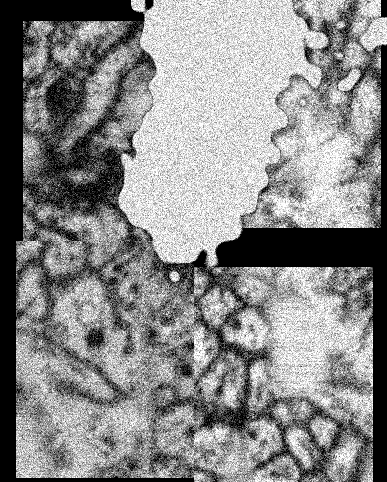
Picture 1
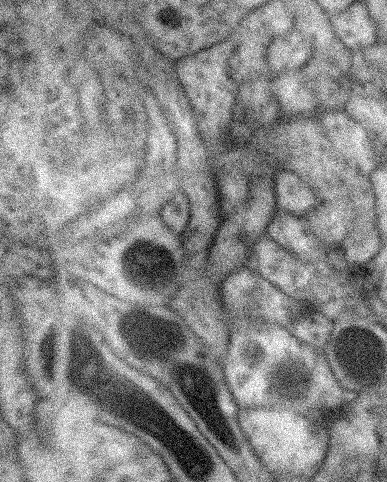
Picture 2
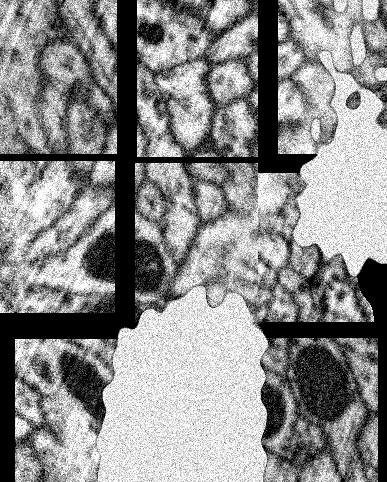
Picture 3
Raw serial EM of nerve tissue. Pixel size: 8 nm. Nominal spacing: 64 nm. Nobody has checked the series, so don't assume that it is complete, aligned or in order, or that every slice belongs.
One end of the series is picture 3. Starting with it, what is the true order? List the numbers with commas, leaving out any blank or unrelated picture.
3, 2, 1

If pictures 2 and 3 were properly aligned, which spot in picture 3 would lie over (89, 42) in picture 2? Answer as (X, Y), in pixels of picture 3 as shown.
(44, 46)

